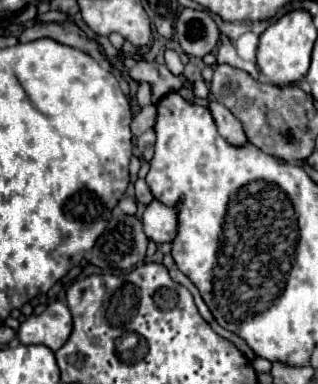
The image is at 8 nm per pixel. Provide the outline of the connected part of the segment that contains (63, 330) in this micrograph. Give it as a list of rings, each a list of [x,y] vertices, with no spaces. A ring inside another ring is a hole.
[[[52,302],[42,314],[30,316],[20,328],[22,344],[44,344],[58,350],[72,334],[72,314],[64,302]]]

